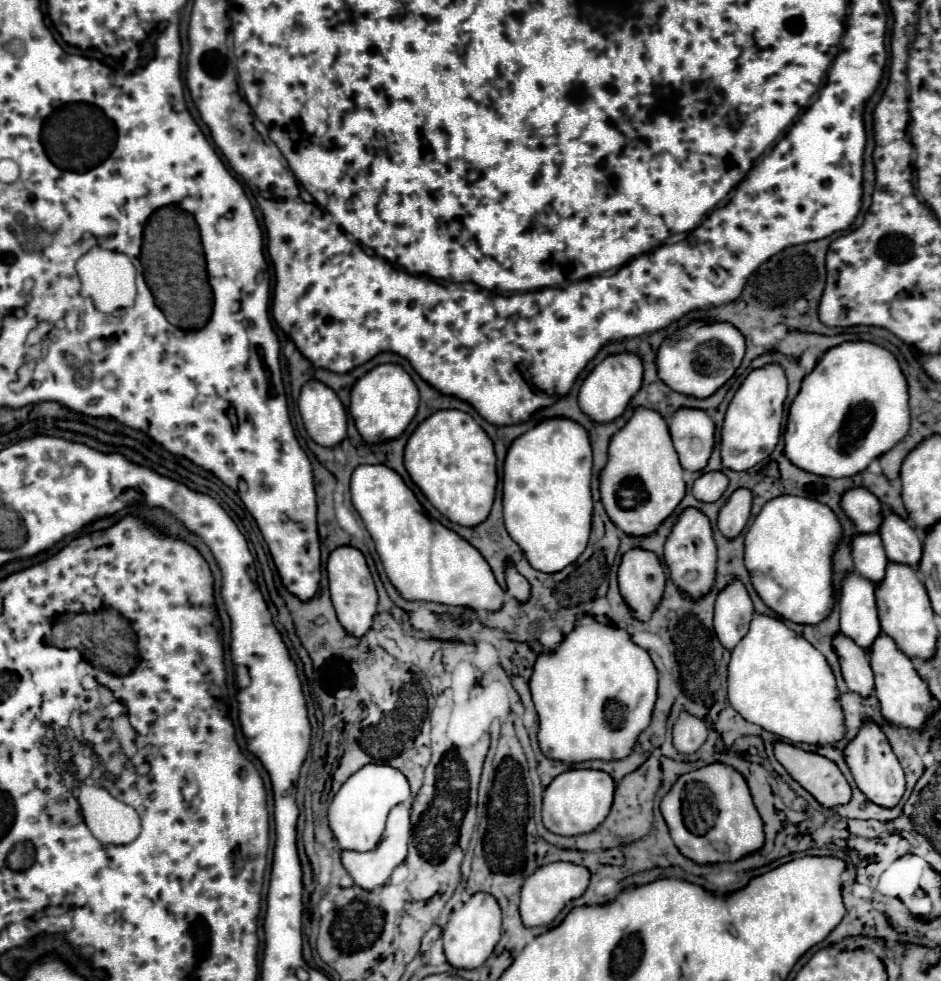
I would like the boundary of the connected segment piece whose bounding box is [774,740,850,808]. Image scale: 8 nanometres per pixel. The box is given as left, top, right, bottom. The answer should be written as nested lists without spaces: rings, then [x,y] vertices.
[[[774,742],[774,756],[776,760],[788,770],[788,774],[802,786],[806,788],[820,804],[828,806],[828,808],[834,808],[834,806],[840,806],[844,802],[850,800],[850,786],[846,782],[846,778],[842,776],[840,768],[826,756],[820,756],[816,752],[808,752],[808,750],[802,750],[794,744],[788,744],[788,742]]]

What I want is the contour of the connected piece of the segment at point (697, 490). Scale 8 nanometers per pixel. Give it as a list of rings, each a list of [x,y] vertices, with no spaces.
[[[706,472],[694,482],[692,494],[702,502],[714,502],[722,496],[726,486],[728,486],[728,478],[722,472]]]

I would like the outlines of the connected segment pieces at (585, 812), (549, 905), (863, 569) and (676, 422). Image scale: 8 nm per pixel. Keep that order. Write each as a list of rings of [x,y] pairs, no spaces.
[[[568,770],[556,776],[544,792],[544,806],[542,806],[542,822],[544,826],[562,836],[576,836],[594,830],[610,812],[612,798],[614,798],[616,782],[608,772],[602,770]]]
[[[550,862],[548,866],[540,866],[532,878],[526,878],[522,886],[520,898],[520,916],[526,926],[544,926],[550,924],[556,914],[570,902],[572,898],[582,896],[590,880],[590,872],[586,866],[576,866],[572,862]]]
[[[856,534],[850,546],[852,546],[852,560],[854,560],[856,572],[860,572],[872,582],[880,582],[884,578],[884,568],[888,564],[880,536]]]
[[[680,408],[672,414],[670,434],[686,470],[702,470],[714,446],[714,422],[706,410]]]

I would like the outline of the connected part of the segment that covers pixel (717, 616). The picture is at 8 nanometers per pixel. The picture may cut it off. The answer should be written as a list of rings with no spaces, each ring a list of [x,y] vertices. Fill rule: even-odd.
[[[732,578],[726,588],[720,590],[714,612],[714,628],[724,648],[732,650],[746,636],[752,616],[754,606],[744,584],[738,578]]]

